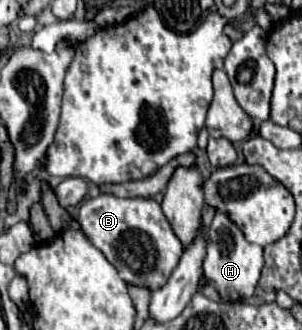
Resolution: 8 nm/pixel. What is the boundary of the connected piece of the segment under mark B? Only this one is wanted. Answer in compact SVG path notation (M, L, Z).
M108 193L98 195L80 207L78 223L90 243L104 253L128 285L144 285L152 291L162 287L182 257L182 245L152 197L122 199Z

